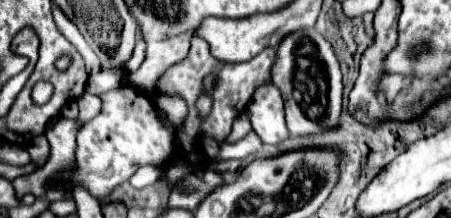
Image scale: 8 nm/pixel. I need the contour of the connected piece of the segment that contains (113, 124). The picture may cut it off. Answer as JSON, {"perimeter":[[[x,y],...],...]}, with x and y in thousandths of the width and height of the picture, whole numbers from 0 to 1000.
{"perimeter":[[[273,381],[220,445],[228,445],[220,528],[184,564],[171,610],[171,784],[153,794],[153,812],[162,849],[188,849],[211,913],[228,922],[264,839],[282,830],[304,766],[366,757],[384,711],[384,619],[322,417]]]}

